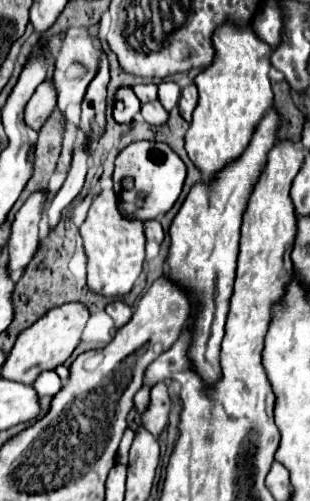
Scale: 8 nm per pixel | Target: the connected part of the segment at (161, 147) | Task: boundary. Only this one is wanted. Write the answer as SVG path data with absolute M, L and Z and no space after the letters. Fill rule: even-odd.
M133 142L129 144L115 160L115 192L119 196L119 208L125 216L137 218L141 222L155 220L157 216L171 210L175 200L181 194L185 182L185 164L183 160L161 142ZM123 178L133 180L133 188L123 188Z

